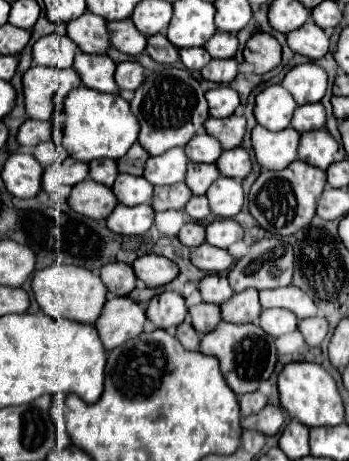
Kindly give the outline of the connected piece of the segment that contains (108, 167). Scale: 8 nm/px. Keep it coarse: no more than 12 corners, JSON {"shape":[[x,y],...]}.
{"shape":[[115,160],[89,162],[95,182],[113,186],[117,178]]}

